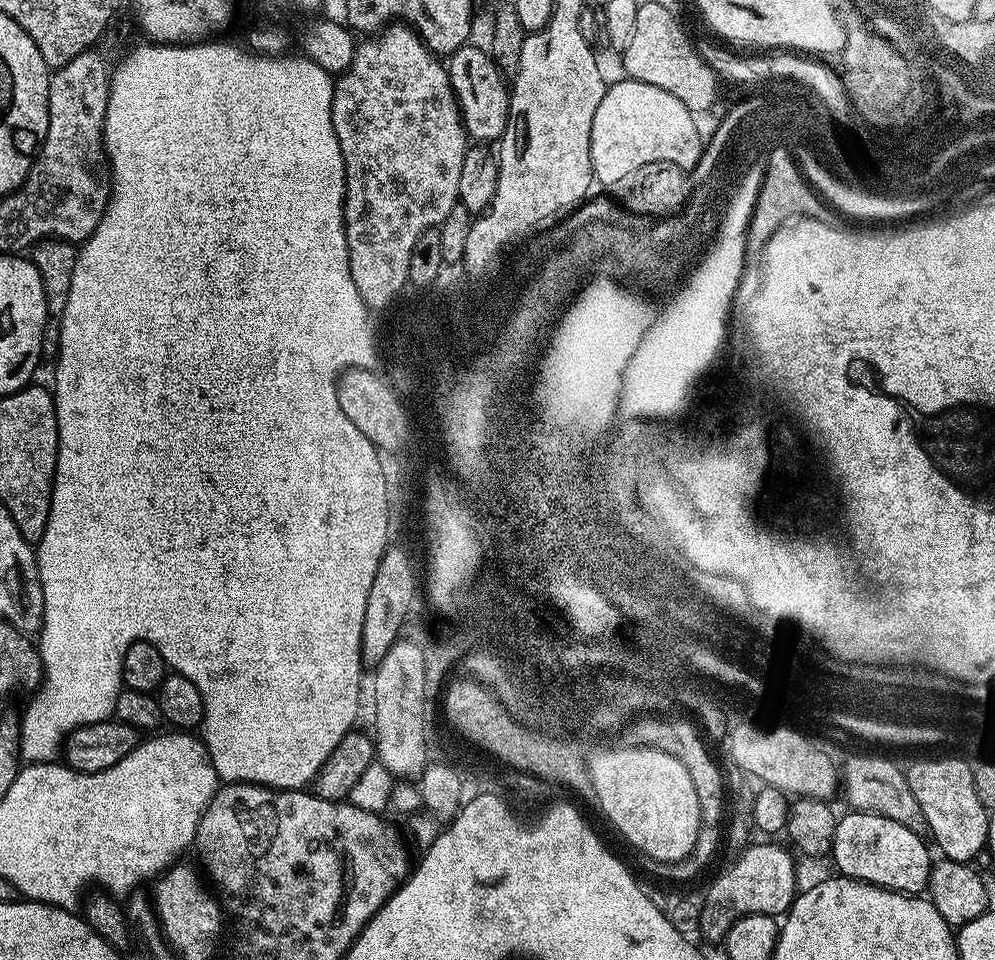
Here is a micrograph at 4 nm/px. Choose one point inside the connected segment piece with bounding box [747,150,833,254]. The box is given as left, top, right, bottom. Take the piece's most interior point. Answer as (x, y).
(784, 198)

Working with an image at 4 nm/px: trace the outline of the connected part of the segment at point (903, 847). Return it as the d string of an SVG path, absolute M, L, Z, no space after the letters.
M855 810L845 811L845 816L841 815L836 822L836 833L832 839L832 850L830 853L831 859L836 859L836 864L843 875L853 879L853 880L862 880L866 884L875 884L878 888L891 888L894 892L903 892L905 894L920 894L925 891L928 887L928 879L932 874L932 865L934 863L933 857L928 857L928 848L923 844L921 833L912 832L906 826L902 826L895 820L886 818L885 816L878 816L874 812L858 812Z

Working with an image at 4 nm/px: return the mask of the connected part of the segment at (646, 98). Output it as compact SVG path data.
M620 78L616 85L609 87L604 93L602 102L598 102L598 110L592 123L590 138L590 154L592 155L592 174L597 185L615 186L618 178L630 174L630 170L638 170L638 166L646 166L650 162L670 162L679 168L692 170L700 160L700 128L696 125L697 117L674 94L666 94L666 90L658 90L658 86L650 86L646 82Z

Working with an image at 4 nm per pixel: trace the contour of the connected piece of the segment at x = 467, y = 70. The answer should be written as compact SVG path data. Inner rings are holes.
M465 46L447 57L446 67L452 83L452 93L455 94L456 103L460 106L465 133L471 139L473 136L476 139L473 141L476 142L499 141L508 124L510 92L505 82L506 78L501 75L500 68L492 61L491 55L483 47Z

